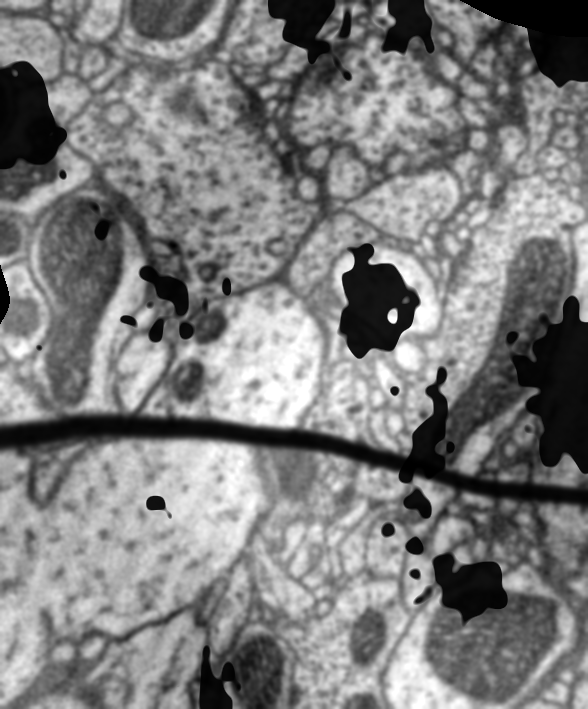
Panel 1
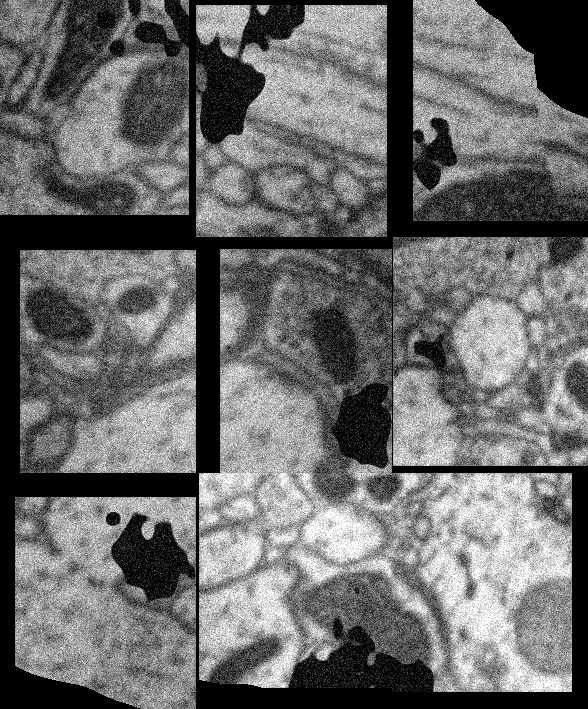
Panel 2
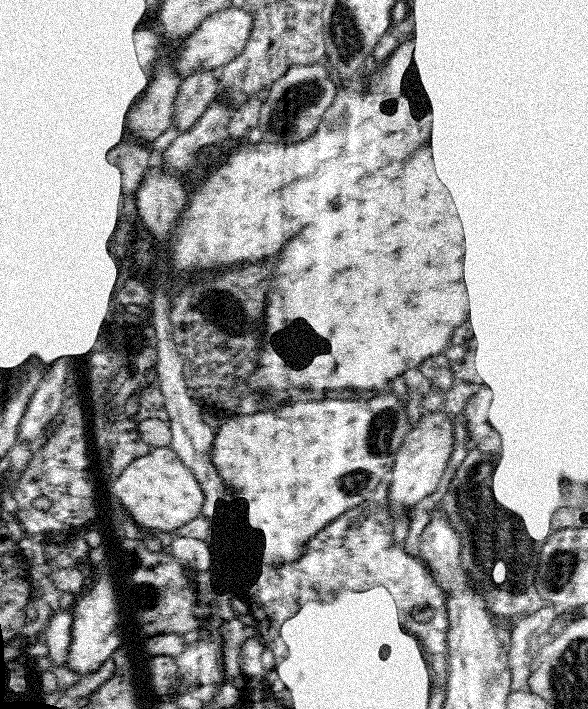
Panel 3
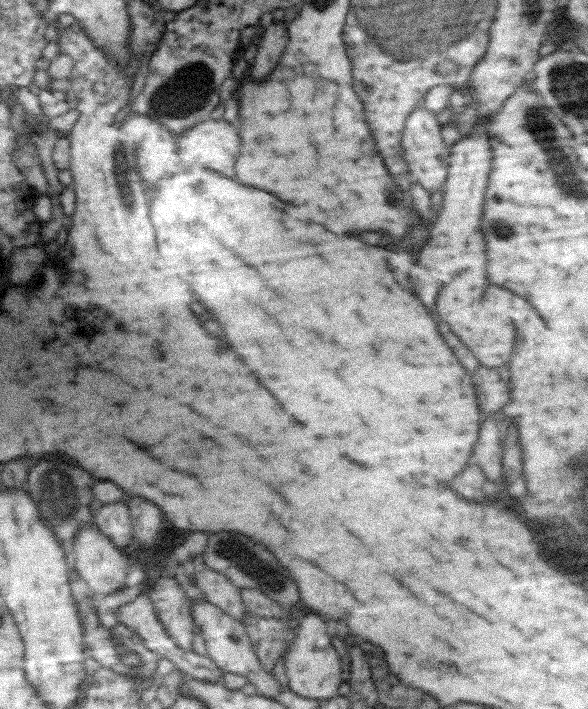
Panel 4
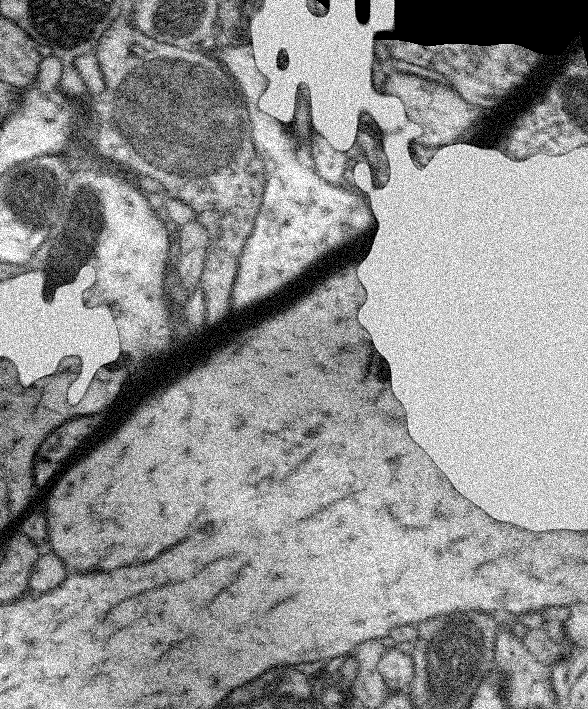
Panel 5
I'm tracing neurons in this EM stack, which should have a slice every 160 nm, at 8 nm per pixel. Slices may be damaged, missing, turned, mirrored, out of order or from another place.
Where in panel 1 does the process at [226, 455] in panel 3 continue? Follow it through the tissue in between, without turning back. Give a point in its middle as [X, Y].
[242, 373]

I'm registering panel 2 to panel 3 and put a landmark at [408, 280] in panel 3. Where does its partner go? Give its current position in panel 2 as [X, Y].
[229, 466]

